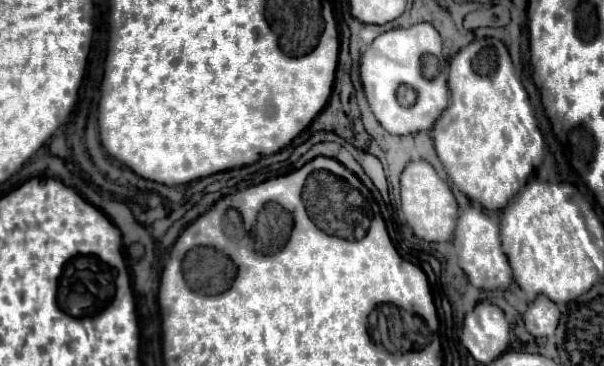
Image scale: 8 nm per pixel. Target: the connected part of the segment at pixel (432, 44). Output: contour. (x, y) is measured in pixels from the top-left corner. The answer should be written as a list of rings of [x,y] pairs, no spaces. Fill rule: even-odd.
[[[427,22],[379,34],[363,52],[359,70],[367,102],[389,134],[427,132],[449,104],[447,62],[441,52],[441,36]],[[427,54],[435,56],[429,64],[423,60]]]

